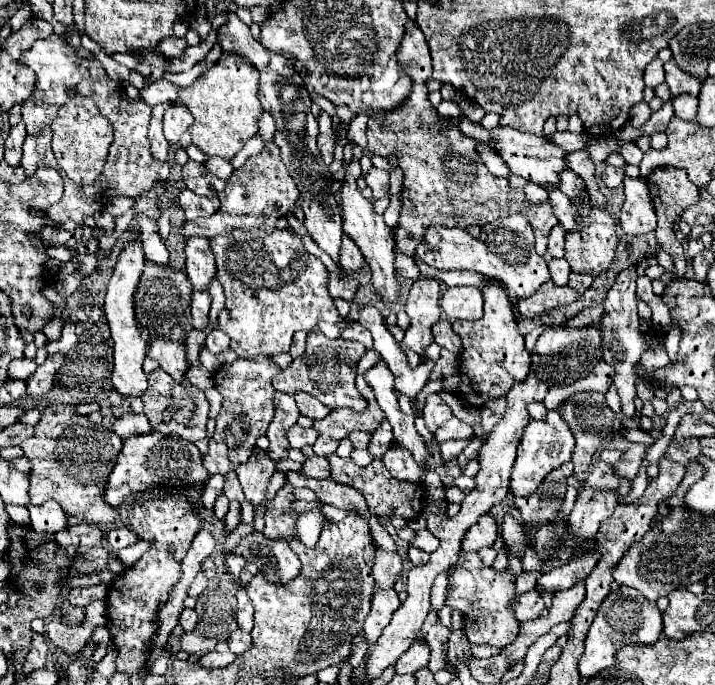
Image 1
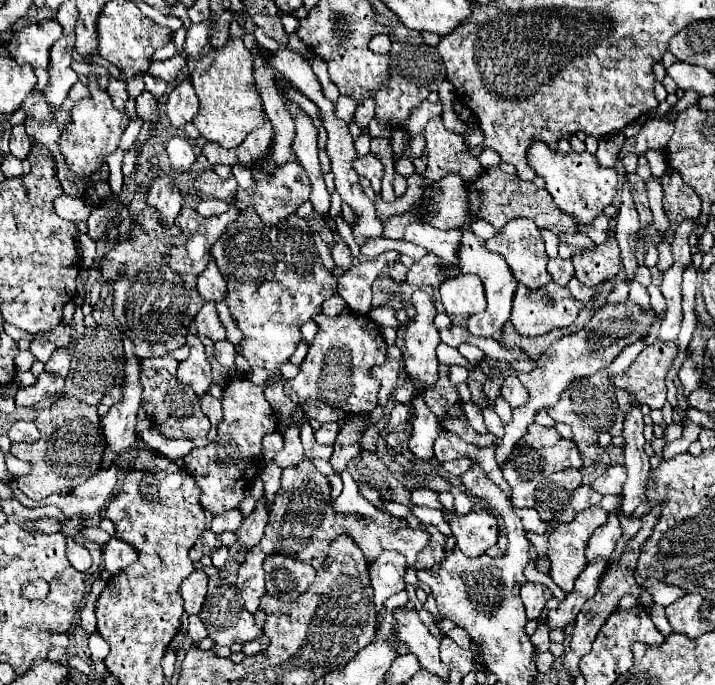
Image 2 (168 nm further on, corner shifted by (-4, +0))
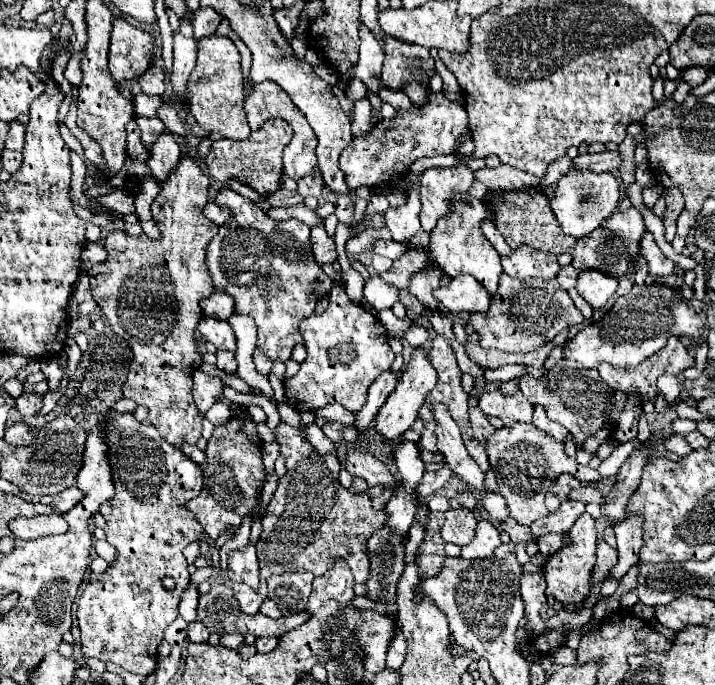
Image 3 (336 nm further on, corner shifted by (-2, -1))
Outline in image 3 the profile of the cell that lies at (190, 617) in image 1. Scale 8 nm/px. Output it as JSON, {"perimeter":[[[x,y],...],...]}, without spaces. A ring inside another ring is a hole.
{"perimeter":[[[201,621],[189,623],[189,641],[193,643],[205,643],[209,639],[209,631]]]}

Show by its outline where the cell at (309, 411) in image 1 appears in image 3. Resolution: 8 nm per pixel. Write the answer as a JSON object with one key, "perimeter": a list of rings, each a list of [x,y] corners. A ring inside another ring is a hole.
{"perimeter":[[[327,405],[319,411],[315,411],[315,415],[327,419],[327,421],[337,421],[337,423],[343,423],[343,425],[353,425],[355,423],[355,415],[351,411],[347,411],[345,407],[341,405]]]}

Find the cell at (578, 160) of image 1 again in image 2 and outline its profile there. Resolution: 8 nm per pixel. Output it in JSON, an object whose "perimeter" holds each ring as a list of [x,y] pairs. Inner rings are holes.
{"perimeter":[[[623,132],[605,136],[603,140],[599,140],[597,160],[599,160],[603,166],[607,166],[607,168],[615,168],[615,162],[617,162],[617,156],[619,156],[619,150],[621,150],[623,142],[625,142]]]}

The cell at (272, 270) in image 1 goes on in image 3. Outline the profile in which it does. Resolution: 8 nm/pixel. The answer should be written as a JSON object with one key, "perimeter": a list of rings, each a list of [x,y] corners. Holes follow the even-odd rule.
{"perimeter":[[[223,187],[215,195],[217,203],[229,207],[231,217],[219,227],[219,233],[211,239],[207,247],[207,267],[217,291],[227,291],[235,299],[235,313],[251,315],[257,323],[257,349],[263,351],[271,361],[287,361],[297,343],[301,343],[299,321],[315,311],[315,303],[325,297],[333,281],[321,271],[319,263],[311,259],[311,229],[297,219],[275,221],[257,203],[239,193]]]}

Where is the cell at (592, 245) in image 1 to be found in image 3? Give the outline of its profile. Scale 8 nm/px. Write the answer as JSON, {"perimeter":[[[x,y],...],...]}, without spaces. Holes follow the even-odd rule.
{"perimeter":[[[579,271],[577,291],[593,309],[599,309],[615,295],[617,279],[611,279],[601,271]]]}

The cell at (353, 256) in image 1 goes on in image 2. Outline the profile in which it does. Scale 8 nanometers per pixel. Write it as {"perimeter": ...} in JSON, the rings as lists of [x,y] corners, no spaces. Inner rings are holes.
{"perimeter":[[[339,240],[339,242],[331,248],[331,256],[333,256],[335,266],[339,266],[339,268],[349,268],[349,266],[351,266],[353,256],[351,256],[351,250],[349,250],[349,246],[347,246],[345,242]]]}

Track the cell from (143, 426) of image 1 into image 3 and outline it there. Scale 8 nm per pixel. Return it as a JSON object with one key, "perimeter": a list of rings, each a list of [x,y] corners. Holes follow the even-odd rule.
{"perimeter":[[[183,443],[183,447],[179,447],[191,461],[195,461],[195,463],[205,463],[205,453],[197,447],[197,445],[189,445],[189,443]]]}

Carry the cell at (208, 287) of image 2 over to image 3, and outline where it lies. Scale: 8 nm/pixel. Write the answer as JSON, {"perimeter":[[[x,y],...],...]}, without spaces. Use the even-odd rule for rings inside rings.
{"perimeter":[[[213,291],[213,295],[203,299],[201,303],[201,311],[205,315],[219,317],[219,319],[229,319],[233,315],[233,307],[235,307],[235,301],[231,299],[231,295],[223,291]]]}

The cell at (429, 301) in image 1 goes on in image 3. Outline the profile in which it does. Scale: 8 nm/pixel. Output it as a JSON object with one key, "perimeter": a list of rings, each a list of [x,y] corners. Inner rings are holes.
{"perimeter":[[[423,347],[413,349],[411,361],[405,365],[405,369],[397,381],[395,391],[387,397],[387,401],[383,403],[383,407],[379,409],[379,413],[375,417],[375,429],[389,439],[399,439],[417,419],[417,413],[427,399],[427,391],[431,391],[435,387],[435,383],[437,383],[437,371],[431,367],[429,351]]]}

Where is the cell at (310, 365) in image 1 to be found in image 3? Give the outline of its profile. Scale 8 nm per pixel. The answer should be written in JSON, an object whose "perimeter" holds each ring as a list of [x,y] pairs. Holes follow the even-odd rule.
{"perimeter":[[[323,264],[322,270],[333,279],[333,289],[329,293],[329,307],[323,315],[311,315],[303,319],[299,325],[299,331],[303,335],[305,347],[307,347],[307,359],[301,363],[301,369],[291,379],[285,379],[285,397],[297,411],[313,411],[321,409],[329,403],[341,403],[347,411],[359,411],[367,401],[367,389],[369,385],[385,371],[389,371],[395,355],[387,343],[387,331],[381,325],[377,317],[373,317],[369,311],[365,311],[361,305],[353,303],[345,289],[339,287],[339,277],[331,264]]]}

